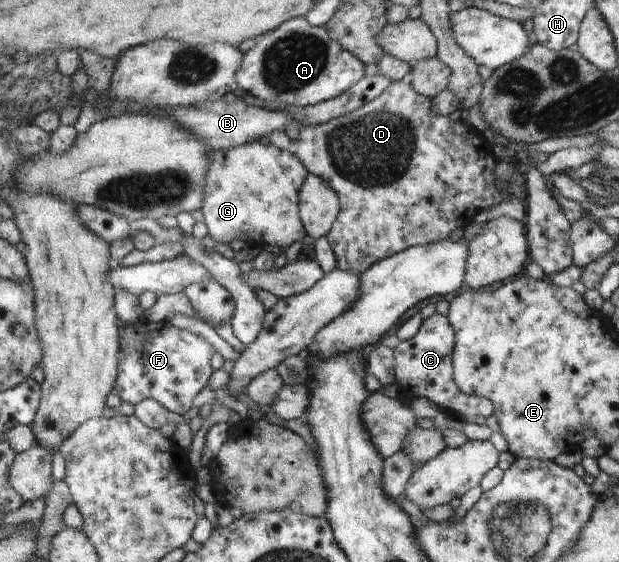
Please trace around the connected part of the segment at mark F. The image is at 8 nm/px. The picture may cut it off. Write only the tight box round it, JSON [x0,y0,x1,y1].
[114,314,216,416]

